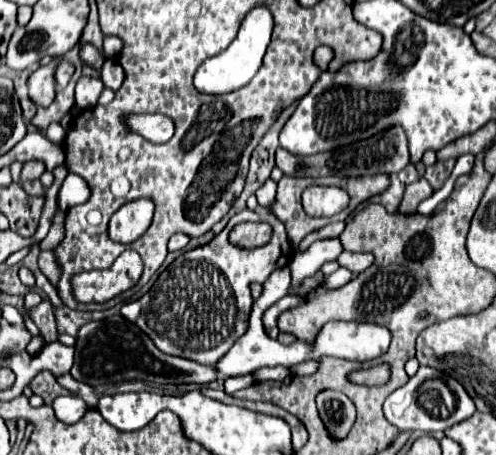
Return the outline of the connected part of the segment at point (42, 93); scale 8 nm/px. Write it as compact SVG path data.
M57 57L57 61L39 67L29 79L27 79L27 87L29 87L29 99L39 105L39 107L49 107L51 101L55 99L55 67L61 61L61 57Z

